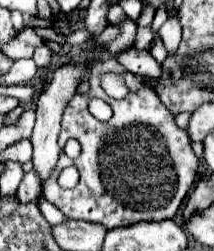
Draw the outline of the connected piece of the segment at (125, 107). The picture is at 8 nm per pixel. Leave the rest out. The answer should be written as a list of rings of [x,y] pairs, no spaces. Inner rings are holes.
[[[95,47],[87,79],[91,89],[87,93],[77,93],[71,99],[63,113],[59,133],[59,147],[63,149],[65,141],[75,137],[81,143],[81,155],[77,159],[69,159],[65,153],[59,155],[55,169],[43,183],[43,197],[67,219],[99,223],[107,231],[129,227],[139,221],[157,221],[157,217],[173,219],[197,175],[197,157],[191,151],[187,133],[175,125],[171,111],[159,101],[159,97],[143,85],[145,79],[125,71],[115,55],[103,55],[103,51]],[[105,69],[115,69],[125,79],[131,89],[125,99],[113,99],[101,89],[101,73]],[[93,97],[99,97],[113,107],[113,117],[109,121],[97,121],[89,113],[87,105]],[[99,159],[105,159],[105,181]],[[69,165],[77,167],[79,183],[75,189],[65,191],[57,185],[57,175]]]

